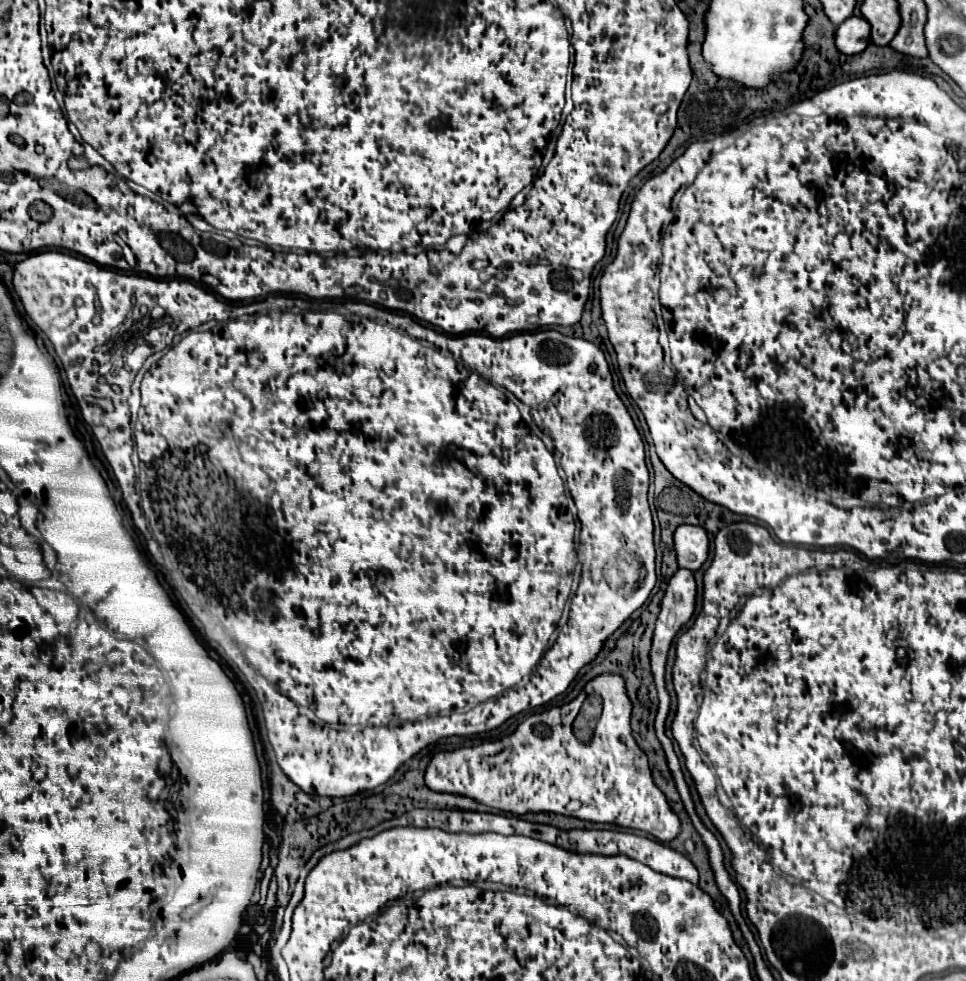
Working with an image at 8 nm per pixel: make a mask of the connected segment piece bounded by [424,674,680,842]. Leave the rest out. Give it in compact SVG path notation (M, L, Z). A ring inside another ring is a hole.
M616 674L598 676L586 684L586 688L578 694L576 700L572 700L570 704L528 716L516 728L514 734L510 734L502 740L482 742L480 746L474 746L474 748L458 748L452 752L438 752L426 768L426 776L424 776L426 786L434 792L458 794L458 796L472 798L488 808L494 808L504 814L520 816L520 818L526 814L552 812L552 814L562 814L562 816L574 816L574 818L594 822L594 824L596 822L618 824L622 828L646 832L648 836L656 838L658 842L670 842L680 832L680 820L672 812L666 796L656 788L656 784L652 780L652 772L648 768L646 754L638 748L638 744L632 738L630 714L632 714L632 704L626 696L624 680ZM592 694L602 698L604 710L602 710L602 716L598 720L592 740L588 744L584 744L572 734L572 722L578 716L582 702ZM570 800L582 802L582 808L574 814L568 814L568 810L566 810L566 804Z

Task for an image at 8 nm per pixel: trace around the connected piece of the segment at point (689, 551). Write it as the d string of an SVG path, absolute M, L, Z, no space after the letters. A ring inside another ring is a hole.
M678 526L674 532L674 552L678 568L696 572L708 558L708 534L700 526Z

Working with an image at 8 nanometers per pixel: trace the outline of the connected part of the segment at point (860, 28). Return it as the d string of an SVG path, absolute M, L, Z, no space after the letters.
M852 16L844 20L834 34L834 44L842 54L860 54L868 46L870 26L864 18Z

